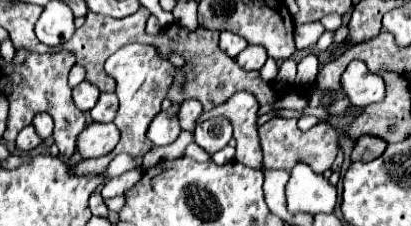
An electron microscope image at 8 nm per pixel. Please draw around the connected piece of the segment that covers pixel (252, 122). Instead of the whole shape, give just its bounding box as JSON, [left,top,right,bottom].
[199,91,263,169]

